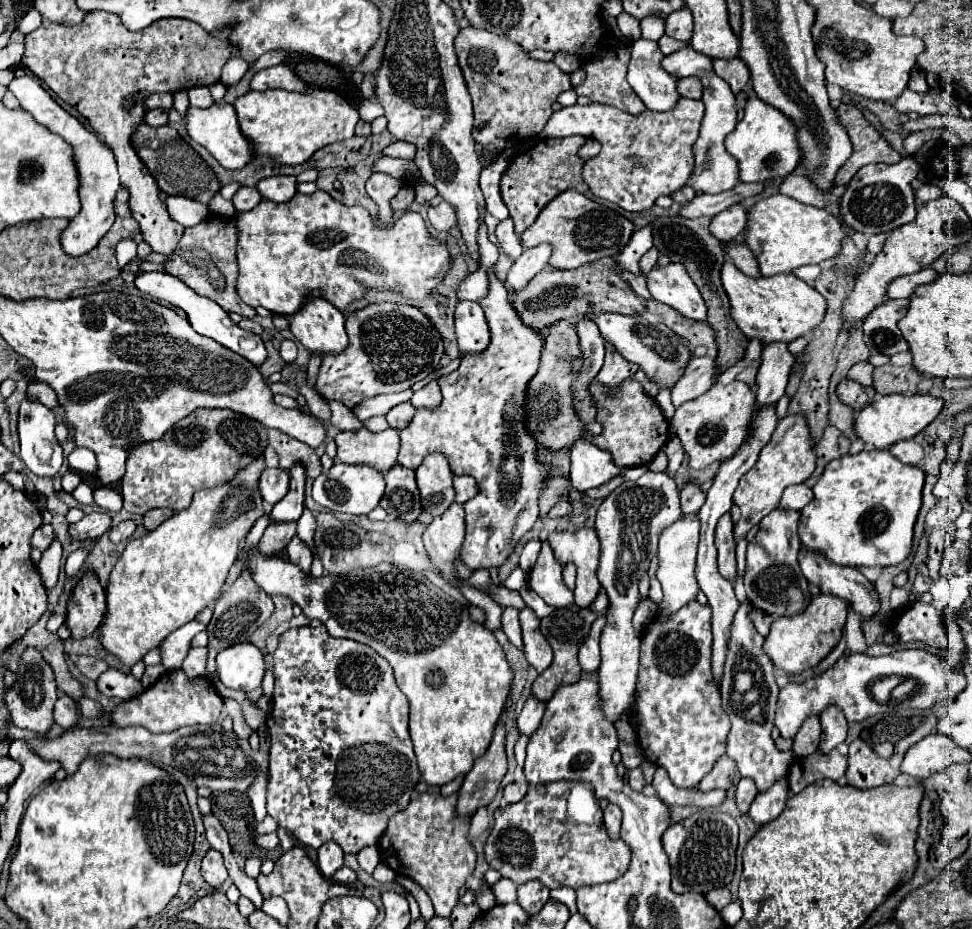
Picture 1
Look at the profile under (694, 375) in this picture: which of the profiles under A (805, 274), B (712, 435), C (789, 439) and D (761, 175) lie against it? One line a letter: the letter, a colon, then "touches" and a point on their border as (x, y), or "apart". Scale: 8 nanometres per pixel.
A: apart
B: touches (697, 396)
C: apart
D: apart

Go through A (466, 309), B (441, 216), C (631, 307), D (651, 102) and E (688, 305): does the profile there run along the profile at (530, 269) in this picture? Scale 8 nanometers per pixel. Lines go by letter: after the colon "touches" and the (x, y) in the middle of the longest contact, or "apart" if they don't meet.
A: apart
B: apart
C: touches (529, 280)
D: apart
E: apart

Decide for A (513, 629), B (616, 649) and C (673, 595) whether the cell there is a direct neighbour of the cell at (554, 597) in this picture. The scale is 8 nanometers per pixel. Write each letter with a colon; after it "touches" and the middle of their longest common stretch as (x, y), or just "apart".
A: apart
B: apart
C: apart

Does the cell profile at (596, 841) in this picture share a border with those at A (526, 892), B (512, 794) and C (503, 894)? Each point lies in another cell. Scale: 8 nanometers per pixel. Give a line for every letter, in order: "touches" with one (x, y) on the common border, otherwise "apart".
A: touches (539, 881)
B: touches (520, 799)
C: touches (510, 879)

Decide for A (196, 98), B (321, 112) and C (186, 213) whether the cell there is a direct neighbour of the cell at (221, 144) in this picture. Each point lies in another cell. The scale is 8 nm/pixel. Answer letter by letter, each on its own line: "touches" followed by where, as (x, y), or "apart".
A: touches (201, 107)
B: touches (241, 131)
C: apart

